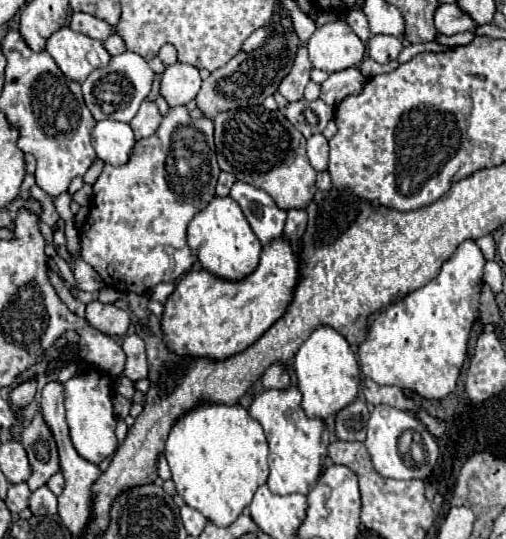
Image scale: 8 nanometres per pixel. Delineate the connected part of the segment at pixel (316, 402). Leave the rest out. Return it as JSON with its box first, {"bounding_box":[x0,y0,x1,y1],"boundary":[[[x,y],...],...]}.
{"bounding_box":[293,326,361,418],"boundary":[[[319,326],[311,332],[311,336],[303,342],[293,358],[293,370],[297,374],[297,388],[303,394],[303,410],[309,418],[327,418],[337,410],[351,404],[361,386],[361,370],[357,362],[357,354],[351,344],[331,326]]]}

